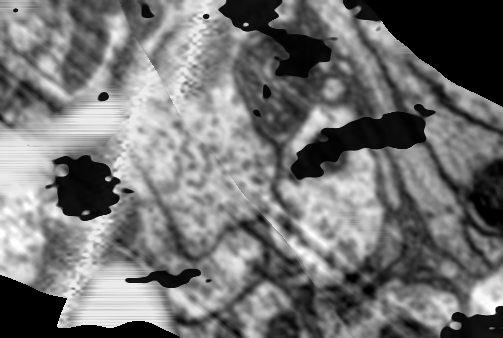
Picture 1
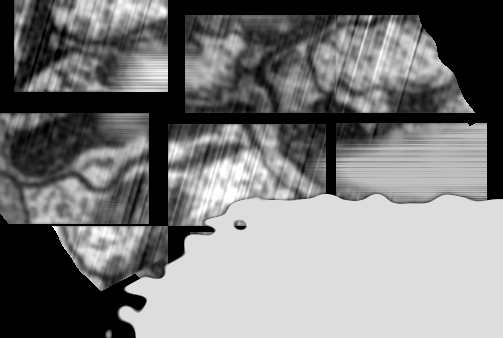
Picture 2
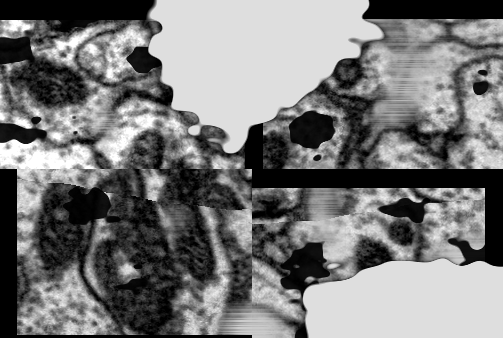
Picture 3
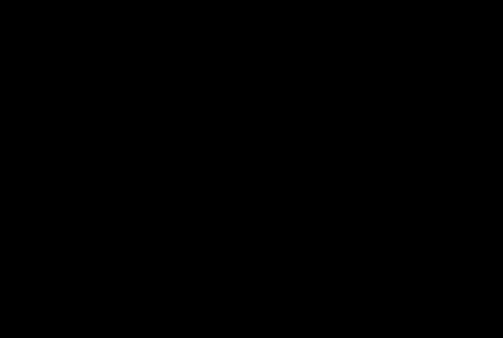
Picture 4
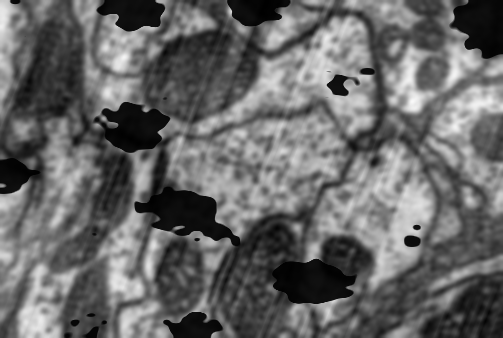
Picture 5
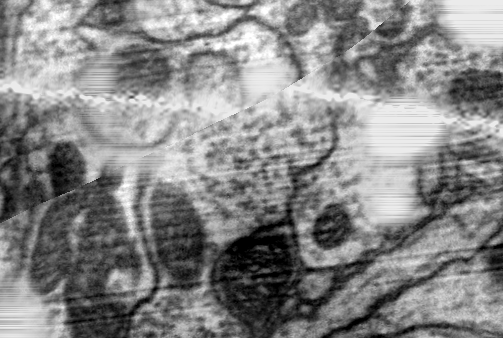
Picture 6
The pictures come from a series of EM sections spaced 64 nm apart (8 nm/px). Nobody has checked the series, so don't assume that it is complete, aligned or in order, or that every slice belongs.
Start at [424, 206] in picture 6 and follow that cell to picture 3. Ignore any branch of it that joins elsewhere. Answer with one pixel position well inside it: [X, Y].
[277, 256]

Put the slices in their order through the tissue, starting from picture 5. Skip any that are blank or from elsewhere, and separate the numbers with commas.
5, 2, 1, 6, 3

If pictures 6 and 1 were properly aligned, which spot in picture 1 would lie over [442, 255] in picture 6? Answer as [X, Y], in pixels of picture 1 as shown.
[434, 180]

